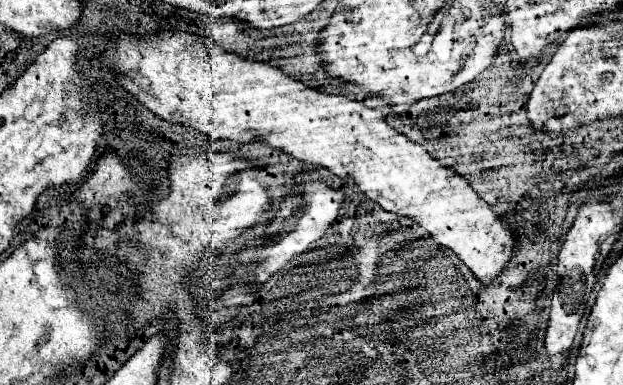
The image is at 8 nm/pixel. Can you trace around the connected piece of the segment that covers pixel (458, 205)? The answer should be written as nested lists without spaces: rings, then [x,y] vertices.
[[[165,32],[151,38],[121,36],[111,48],[105,50],[103,58],[93,60],[93,66],[109,66],[111,70],[119,72],[121,86],[135,94],[143,106],[167,122],[197,128],[211,140],[229,138],[235,142],[251,142],[261,138],[273,150],[285,150],[297,160],[323,166],[329,172],[341,176],[345,182],[353,180],[353,184],[383,210],[417,220],[441,246],[451,248],[485,284],[489,284],[491,278],[503,270],[507,258],[511,256],[515,240],[513,230],[499,220],[497,210],[483,202],[463,176],[455,180],[455,174],[431,158],[421,144],[411,142],[407,136],[391,128],[379,110],[365,108],[345,94],[327,94],[323,90],[309,88],[285,76],[271,64],[241,60],[235,54],[219,48],[211,38],[193,36],[187,32]]]

